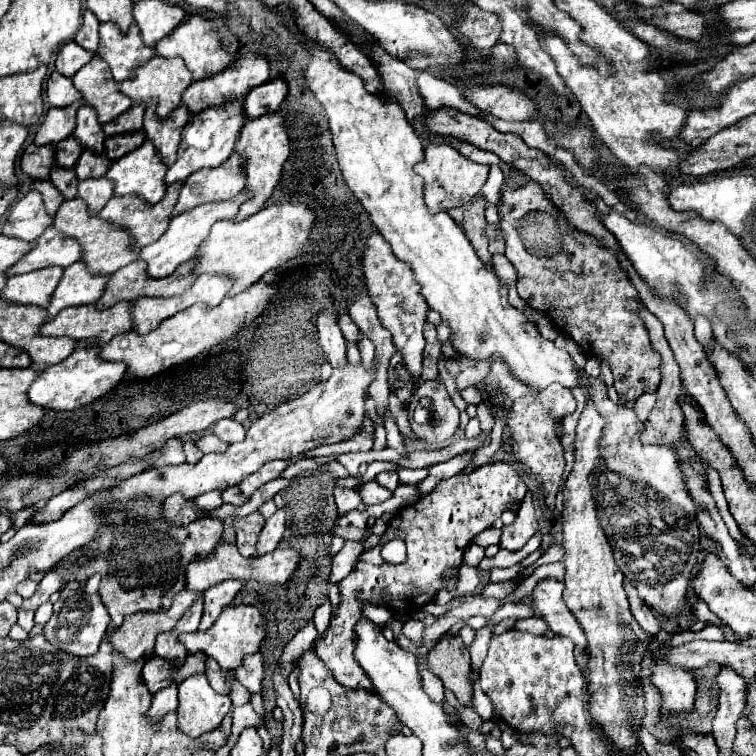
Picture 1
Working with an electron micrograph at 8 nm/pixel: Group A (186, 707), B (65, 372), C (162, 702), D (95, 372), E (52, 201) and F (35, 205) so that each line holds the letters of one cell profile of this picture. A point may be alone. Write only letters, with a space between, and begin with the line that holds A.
A
B D
C
E
F

